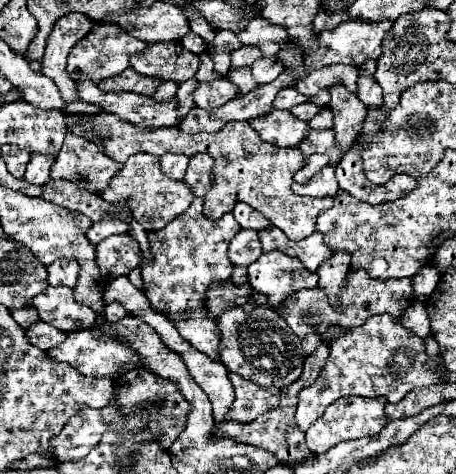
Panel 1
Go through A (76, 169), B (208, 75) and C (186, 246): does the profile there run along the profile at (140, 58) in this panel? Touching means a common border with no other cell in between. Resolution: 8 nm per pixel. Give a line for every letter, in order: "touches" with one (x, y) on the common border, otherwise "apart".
A: apart
B: touches (198, 67)
C: apart

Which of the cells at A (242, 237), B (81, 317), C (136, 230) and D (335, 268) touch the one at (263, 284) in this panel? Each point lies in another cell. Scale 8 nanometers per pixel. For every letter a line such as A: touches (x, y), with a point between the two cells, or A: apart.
A: touches (255, 260)
B: apart
C: apart
D: touches (318, 278)

